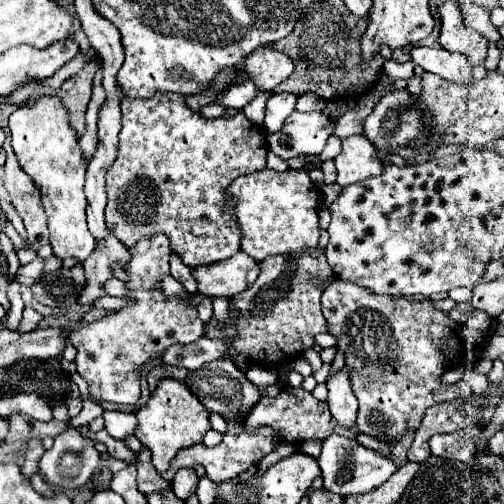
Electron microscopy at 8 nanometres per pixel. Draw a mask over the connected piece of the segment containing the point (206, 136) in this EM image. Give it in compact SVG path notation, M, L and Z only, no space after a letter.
M156 94L146 100L128 100L120 104L122 130L120 150L112 168L106 172L106 226L126 246L148 234L166 234L170 248L190 268L222 262L238 252L238 226L224 210L226 186L234 178L266 168L266 132L252 124L242 112L236 116L204 118L186 106L180 94Z

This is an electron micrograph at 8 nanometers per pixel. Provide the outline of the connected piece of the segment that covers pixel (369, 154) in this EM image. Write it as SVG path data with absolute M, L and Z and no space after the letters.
M362 134L342 140L342 152L336 156L336 168L338 168L336 184L340 186L362 182L370 176L382 174L384 170L374 146L370 146L370 142L362 138Z

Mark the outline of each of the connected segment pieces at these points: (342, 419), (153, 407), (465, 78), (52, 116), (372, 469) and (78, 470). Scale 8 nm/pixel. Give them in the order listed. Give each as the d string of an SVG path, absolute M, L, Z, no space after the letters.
M340 370L336 376L328 380L328 406L332 412L332 418L344 426L352 428L356 422L356 410L358 410L358 400L354 398L350 390L350 382L346 382L346 370Z
M170 378L158 384L148 404L136 412L136 418L138 418L136 438L152 452L152 464L158 470L158 474L164 474L170 468L170 462L174 460L178 450L202 442L202 436L210 430L210 412L202 406L198 398L194 398L194 394L186 388L186 384Z
M414 46L410 54L426 72L432 72L452 84L468 84L472 80L472 68L462 54L442 50L442 46Z
M56 94L40 96L38 100L28 102L20 106L16 112L12 112L8 126L12 136L12 148L20 160L20 166L22 170L26 170L26 174L34 178L42 194L54 256L62 260L76 258L78 262L84 262L96 246L86 226L84 174L88 162L78 146L76 130L70 126L70 118L64 110L62 100Z
M330 434L322 440L322 454L318 458L318 464L322 468L322 478L324 478L322 488L328 492L336 492L340 496L366 494L384 484L390 478L390 474L396 472L396 466L390 458L382 458L372 450L360 446L356 440L338 434Z
M66 428L54 438L52 450L40 458L40 474L56 488L82 488L100 464L94 440L78 434L78 428Z

